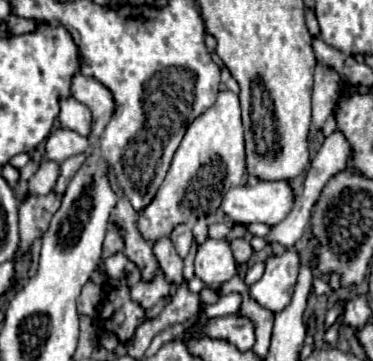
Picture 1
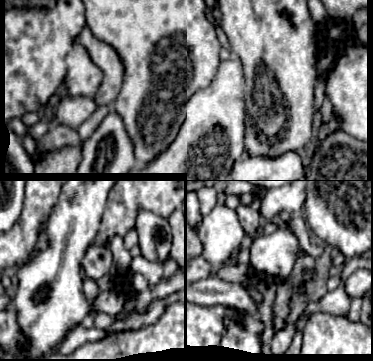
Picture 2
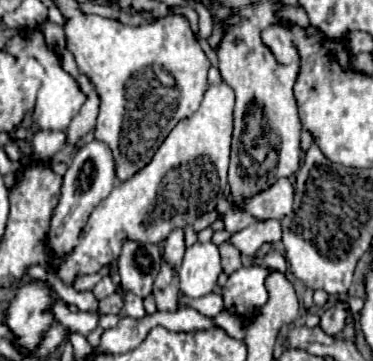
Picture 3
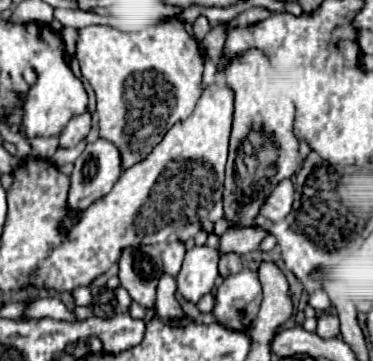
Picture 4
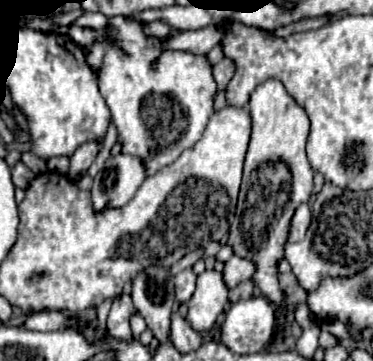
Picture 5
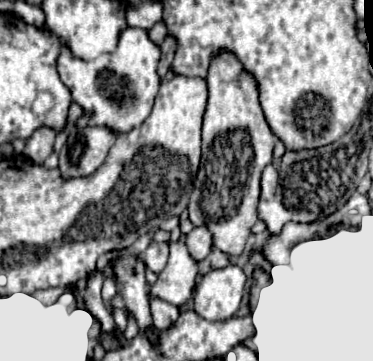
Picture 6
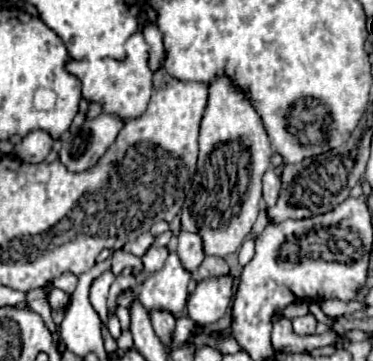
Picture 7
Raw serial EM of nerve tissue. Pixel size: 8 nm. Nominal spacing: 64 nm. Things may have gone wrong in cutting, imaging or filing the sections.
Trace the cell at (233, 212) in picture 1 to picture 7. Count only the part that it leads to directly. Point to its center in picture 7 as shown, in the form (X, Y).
(271, 182)

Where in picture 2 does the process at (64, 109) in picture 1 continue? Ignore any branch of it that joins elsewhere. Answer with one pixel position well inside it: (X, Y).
(84, 79)

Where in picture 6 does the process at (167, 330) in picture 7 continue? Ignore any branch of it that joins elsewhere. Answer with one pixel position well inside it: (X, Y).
(164, 316)

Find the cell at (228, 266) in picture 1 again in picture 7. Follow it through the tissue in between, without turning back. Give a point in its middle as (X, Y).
(166, 290)

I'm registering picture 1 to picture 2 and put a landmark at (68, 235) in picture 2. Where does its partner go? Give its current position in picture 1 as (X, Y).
(62, 267)

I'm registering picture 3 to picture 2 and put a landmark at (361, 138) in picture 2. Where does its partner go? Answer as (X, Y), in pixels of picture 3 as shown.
(350, 166)

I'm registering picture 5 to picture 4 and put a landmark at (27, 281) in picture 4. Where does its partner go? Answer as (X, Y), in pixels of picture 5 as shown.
(39, 296)

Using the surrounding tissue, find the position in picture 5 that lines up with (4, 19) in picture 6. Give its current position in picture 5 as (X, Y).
(55, 36)

